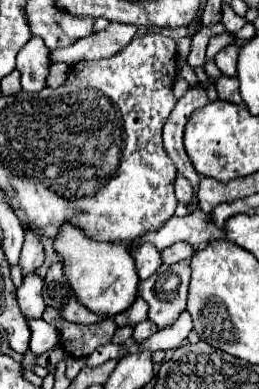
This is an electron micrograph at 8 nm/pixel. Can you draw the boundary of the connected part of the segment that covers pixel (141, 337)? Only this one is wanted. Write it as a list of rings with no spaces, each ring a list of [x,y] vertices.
[[[147,319],[147,321],[141,321],[141,323],[135,325],[133,339],[135,339],[135,343],[143,343],[143,341],[149,339],[155,331],[157,331],[157,325],[155,325],[155,323],[151,323],[149,319]]]

